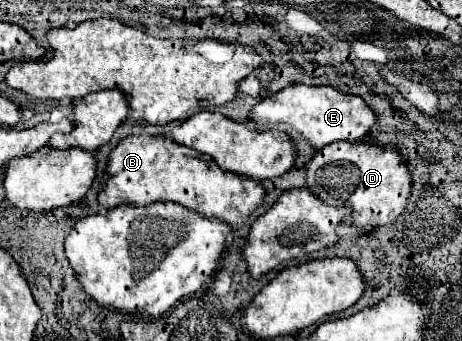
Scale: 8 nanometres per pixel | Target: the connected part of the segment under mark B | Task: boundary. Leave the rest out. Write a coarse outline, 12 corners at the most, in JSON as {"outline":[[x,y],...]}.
{"outline":[[162,135],[108,155],[104,209],[172,201],[240,227],[258,181]]}

